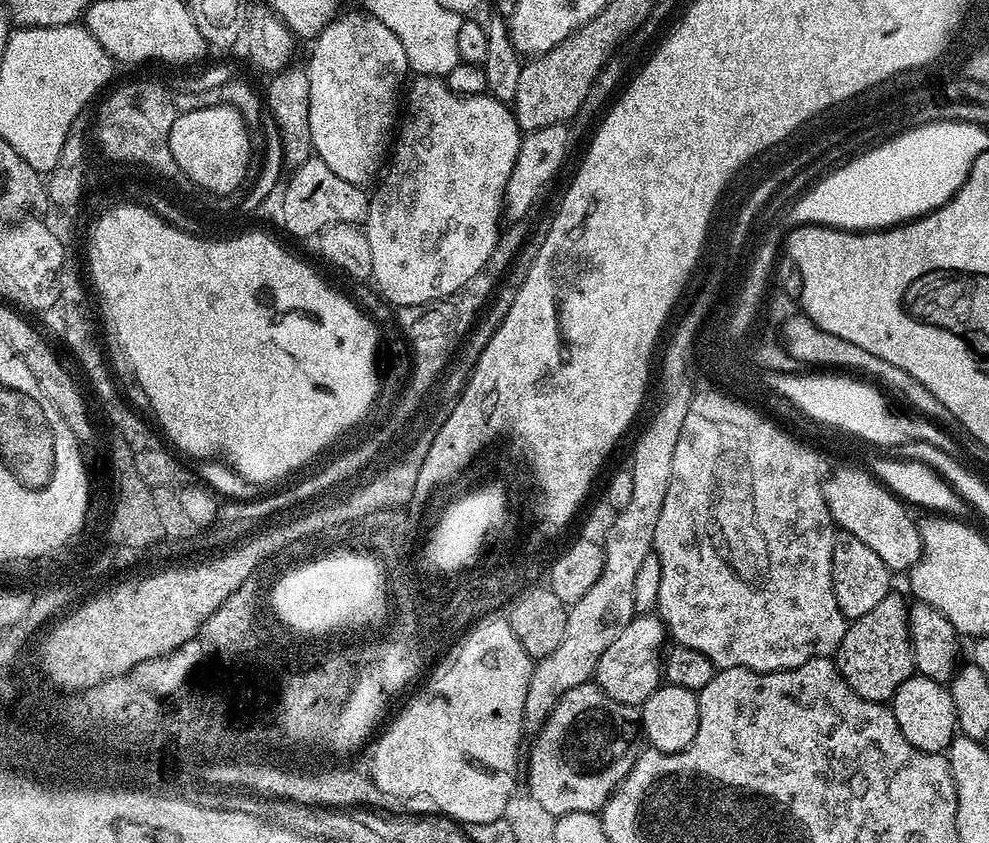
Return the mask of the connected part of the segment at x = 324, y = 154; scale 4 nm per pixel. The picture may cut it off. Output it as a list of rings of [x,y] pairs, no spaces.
[[[341,11],[311,45],[312,57],[306,61],[310,78],[310,138],[313,153],[326,162],[326,166],[330,166],[338,178],[346,178],[346,182],[351,184],[368,186],[377,179],[389,159],[394,129],[398,124],[396,95],[399,92],[401,95],[404,75],[409,75],[410,69],[406,50],[402,50],[402,42],[398,42],[398,34],[382,26],[376,16],[355,11]]]

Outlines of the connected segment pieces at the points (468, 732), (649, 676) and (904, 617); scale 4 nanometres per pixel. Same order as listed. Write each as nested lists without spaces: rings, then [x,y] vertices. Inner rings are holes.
[[[495,618],[477,619],[475,623],[467,629],[468,632],[460,641],[447,649],[446,655],[431,669],[427,677],[428,685],[401,710],[396,716],[396,721],[385,730],[380,736],[380,741],[376,744],[376,749],[372,752],[372,770],[370,777],[374,782],[378,782],[382,789],[387,789],[388,795],[393,801],[404,800],[404,804],[409,813],[412,814],[439,814],[448,816],[451,820],[459,822],[461,825],[470,822],[494,822],[505,819],[508,803],[512,800],[512,791],[516,788],[516,763],[521,763],[522,748],[520,752],[520,739],[526,736],[524,731],[524,707],[526,706],[526,690],[530,686],[530,674],[532,673],[533,658],[528,656],[523,649],[522,643],[514,634],[509,621],[494,620]]]
[[[637,614],[633,616],[630,626],[626,626],[626,630],[622,630],[622,634],[618,634],[618,638],[614,638],[614,643],[606,649],[606,654],[602,654],[602,658],[598,658],[594,682],[602,691],[610,694],[610,698],[614,698],[614,702],[622,702],[633,706],[644,704],[646,698],[650,698],[650,694],[654,694],[654,690],[660,687],[662,683],[664,640],[666,641],[666,629],[659,615]]]
[[[890,594],[862,618],[849,623],[835,654],[836,669],[844,681],[862,698],[891,701],[892,696],[914,674],[912,639],[908,633],[909,605],[896,594]]]

